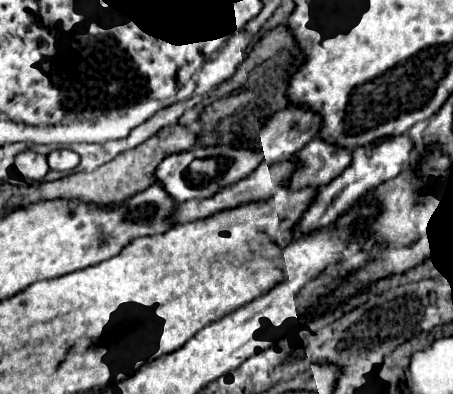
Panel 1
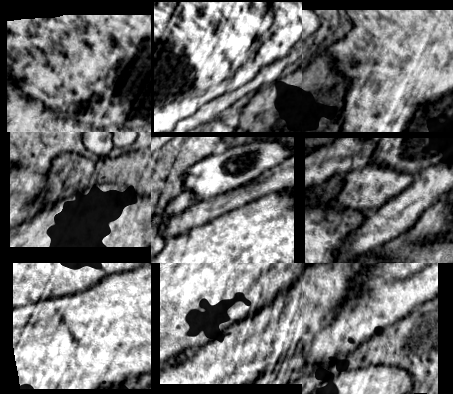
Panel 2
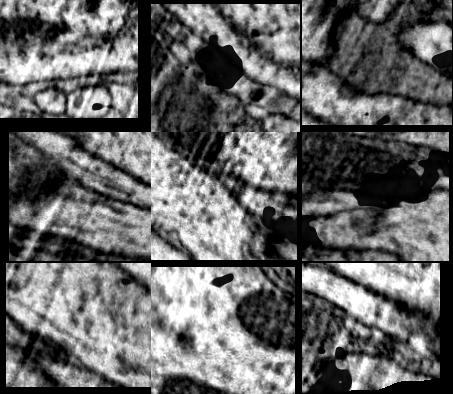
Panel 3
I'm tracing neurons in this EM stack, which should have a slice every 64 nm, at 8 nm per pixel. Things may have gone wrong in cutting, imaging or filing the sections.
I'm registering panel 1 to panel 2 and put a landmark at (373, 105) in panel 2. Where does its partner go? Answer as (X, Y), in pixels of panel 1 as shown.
(310, 82)

